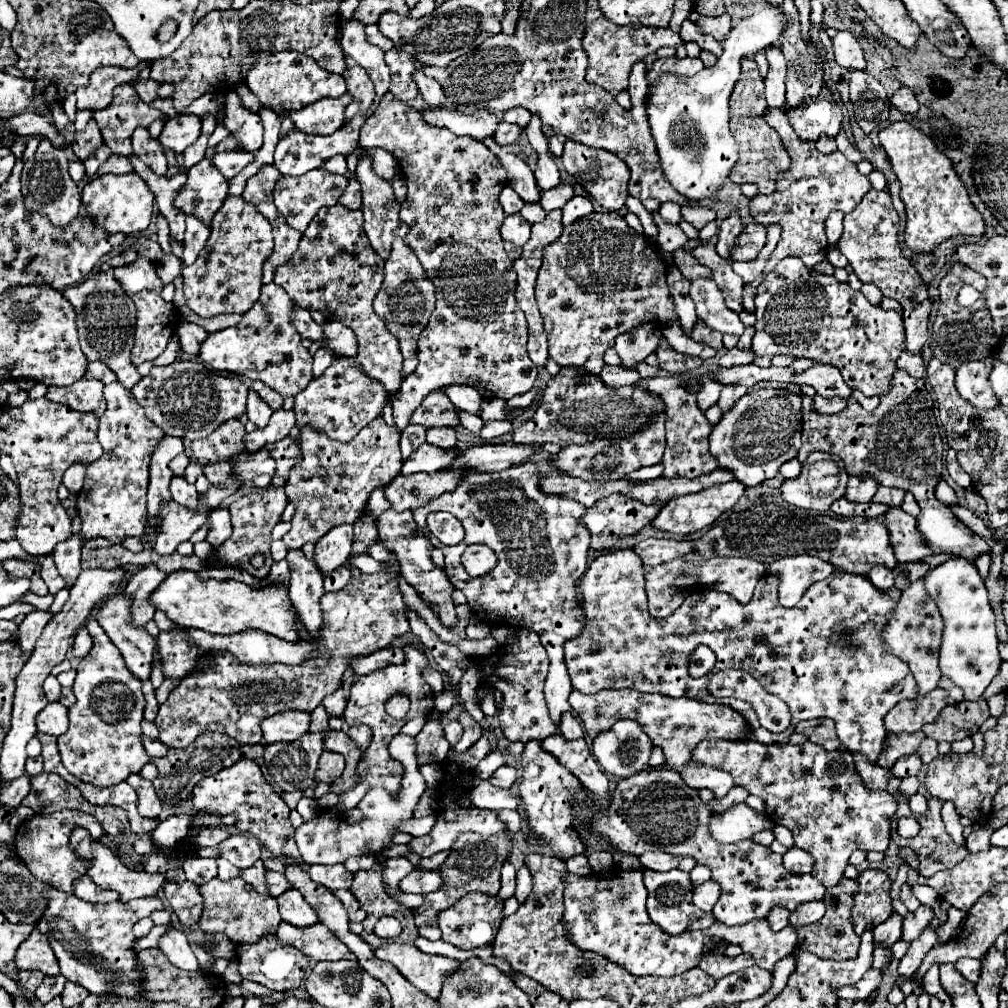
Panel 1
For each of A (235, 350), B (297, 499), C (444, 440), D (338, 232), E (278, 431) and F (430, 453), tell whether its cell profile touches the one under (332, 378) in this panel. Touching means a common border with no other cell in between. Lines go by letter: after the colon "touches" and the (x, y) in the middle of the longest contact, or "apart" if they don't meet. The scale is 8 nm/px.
A: touches (303, 387)
B: touches (333, 438)
C: apart
D: touches (370, 377)
E: touches (294, 423)
F: apart

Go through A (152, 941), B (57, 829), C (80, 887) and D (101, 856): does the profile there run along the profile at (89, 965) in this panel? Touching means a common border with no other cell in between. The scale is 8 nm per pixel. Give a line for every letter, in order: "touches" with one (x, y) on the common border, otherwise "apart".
A: touches (132, 945)
B: touches (59, 887)
C: touches (94, 902)
D: touches (137, 897)

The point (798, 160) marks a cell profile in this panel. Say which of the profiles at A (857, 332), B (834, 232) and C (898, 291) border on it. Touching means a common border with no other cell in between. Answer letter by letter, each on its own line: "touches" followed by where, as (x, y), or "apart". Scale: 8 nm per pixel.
A: touches (802, 262)
B: touches (826, 219)
C: touches (859, 202)

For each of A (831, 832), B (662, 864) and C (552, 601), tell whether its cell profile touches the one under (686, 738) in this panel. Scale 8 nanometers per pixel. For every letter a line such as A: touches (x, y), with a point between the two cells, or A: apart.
A: touches (714, 739)
B: apart
C: touches (568, 699)

